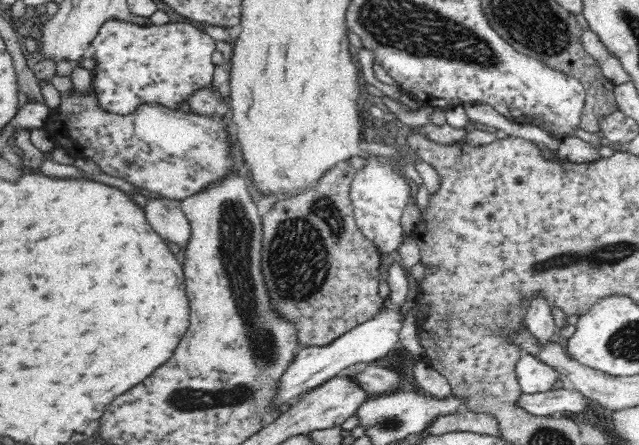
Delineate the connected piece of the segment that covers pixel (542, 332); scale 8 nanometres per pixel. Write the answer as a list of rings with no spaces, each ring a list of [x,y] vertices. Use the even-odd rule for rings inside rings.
[[[536,297],[534,301],[529,302],[524,328],[528,334],[532,334],[538,346],[545,346],[551,342],[555,327],[548,302],[545,302],[542,297]]]

